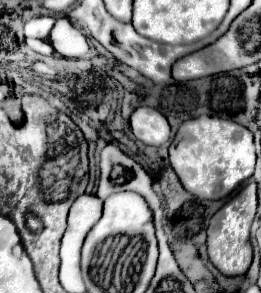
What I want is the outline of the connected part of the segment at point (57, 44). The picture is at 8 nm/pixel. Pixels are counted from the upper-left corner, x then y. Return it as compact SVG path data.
M66 16L56 18L56 24L50 32L52 48L64 58L82 58L88 52L88 38L70 24Z

